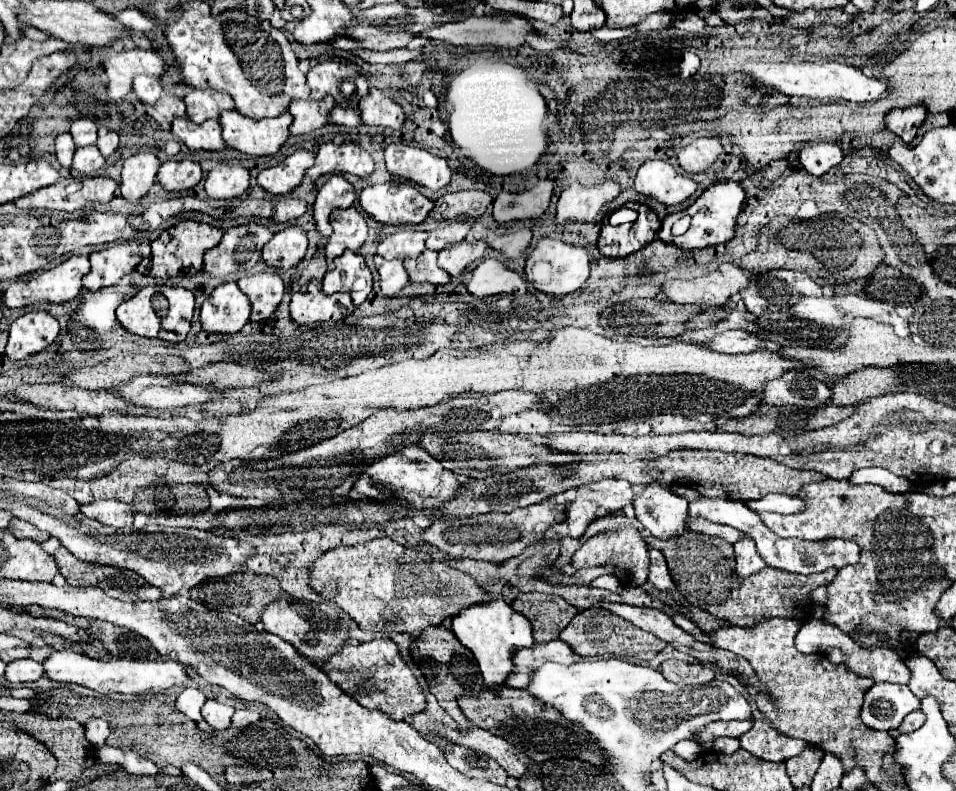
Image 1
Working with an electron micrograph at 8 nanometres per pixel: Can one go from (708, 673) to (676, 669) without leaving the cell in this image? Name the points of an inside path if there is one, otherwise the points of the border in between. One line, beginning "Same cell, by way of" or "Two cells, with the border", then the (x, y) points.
Same cell, by way of (694, 680), (683, 677), (679, 671)

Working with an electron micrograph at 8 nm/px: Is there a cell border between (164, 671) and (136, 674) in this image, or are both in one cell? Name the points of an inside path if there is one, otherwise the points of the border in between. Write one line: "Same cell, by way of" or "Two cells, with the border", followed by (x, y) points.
Same cell, by way of (151, 675)

